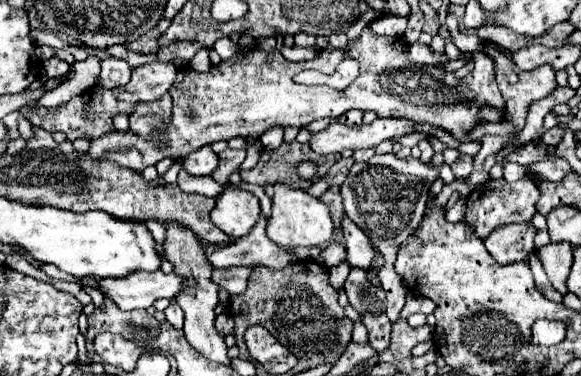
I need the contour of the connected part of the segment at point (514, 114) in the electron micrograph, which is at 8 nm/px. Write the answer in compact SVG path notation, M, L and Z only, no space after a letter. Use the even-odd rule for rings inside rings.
M485 44L483 48L493 60L495 60L495 72L497 72L497 84L499 84L499 90L505 98L505 104L509 106L507 112L505 112L505 120L513 122L513 126L517 130L523 130L523 116L527 114L529 106L535 102L535 100L541 100L545 96L549 96L555 88L557 88L557 82L555 82L555 72L553 68L535 68L535 70L529 70L529 72L521 72L519 68L513 68L513 64L509 64L509 52L505 52L503 48L497 48L495 44Z

